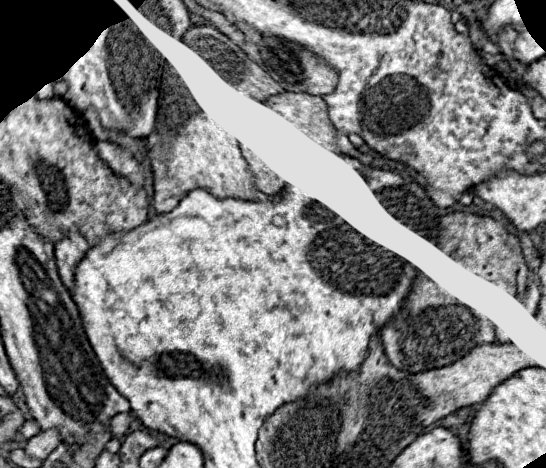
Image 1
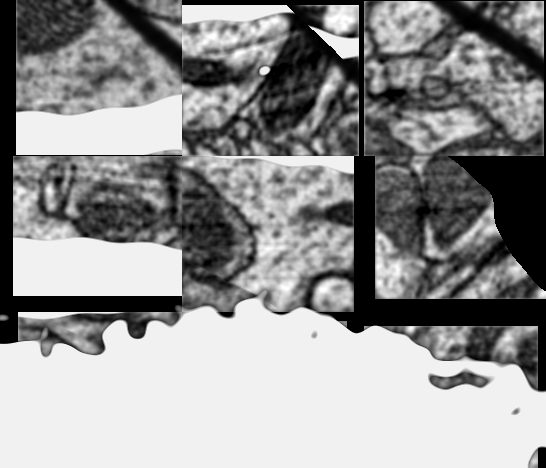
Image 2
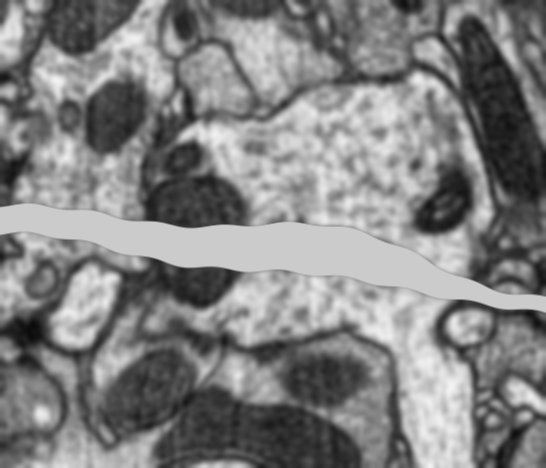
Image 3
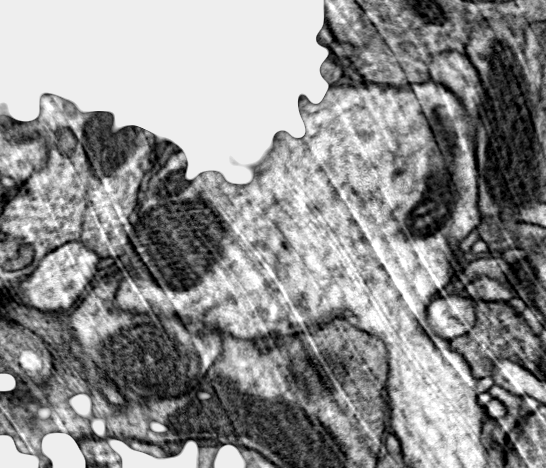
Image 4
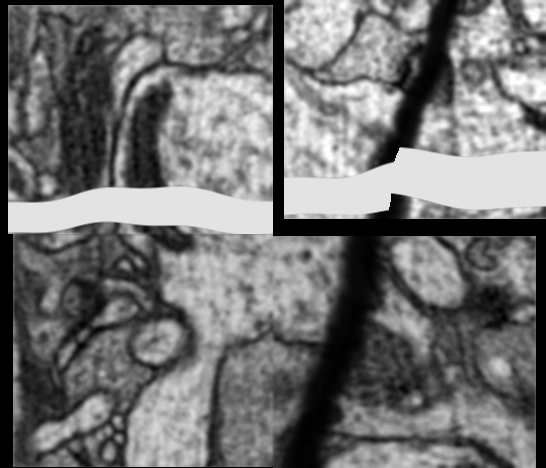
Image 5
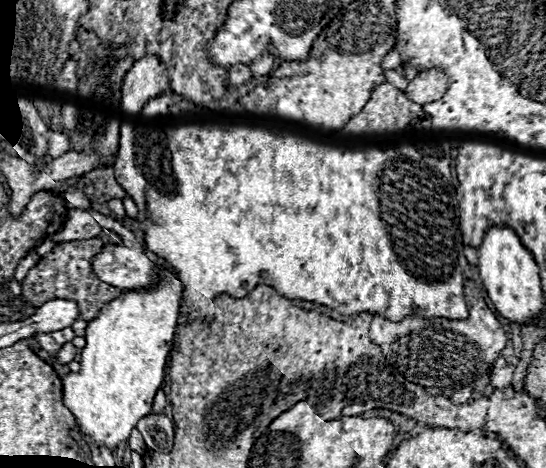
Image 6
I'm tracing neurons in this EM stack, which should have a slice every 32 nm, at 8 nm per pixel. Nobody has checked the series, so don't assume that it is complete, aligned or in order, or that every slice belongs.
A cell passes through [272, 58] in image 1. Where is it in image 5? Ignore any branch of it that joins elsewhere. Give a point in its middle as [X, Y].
[413, 13]

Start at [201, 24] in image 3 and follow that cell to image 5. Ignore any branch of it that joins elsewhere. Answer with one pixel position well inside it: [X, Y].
[377, 3]

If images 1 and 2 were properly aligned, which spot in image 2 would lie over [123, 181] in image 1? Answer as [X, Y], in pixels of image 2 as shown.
[421, 331]

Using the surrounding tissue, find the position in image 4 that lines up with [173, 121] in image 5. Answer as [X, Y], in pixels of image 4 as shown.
[412, 137]

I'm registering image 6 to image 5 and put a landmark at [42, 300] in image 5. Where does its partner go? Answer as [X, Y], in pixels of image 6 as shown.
[11, 204]

